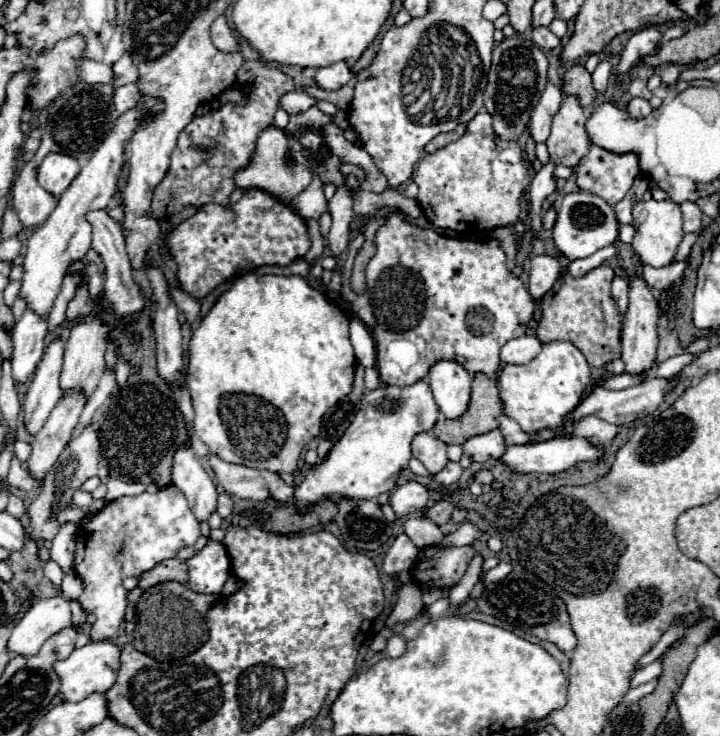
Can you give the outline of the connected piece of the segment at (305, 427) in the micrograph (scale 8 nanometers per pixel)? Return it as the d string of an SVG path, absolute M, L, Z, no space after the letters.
M254 272L244 274L238 278L230 290L226 290L216 304L210 308L210 312L200 320L200 326L192 332L192 338L188 342L188 370L186 370L186 384L192 394L192 406L194 406L194 434L208 446L210 454L216 454L218 458L232 462L232 464L244 464L250 468L262 468L272 472L292 472L298 466L298 458L302 448L320 432L320 420L328 408L332 408L342 396L346 396L352 390L354 380L354 350L348 338L348 318L344 312L324 298L322 292L312 288L306 278L302 276L258 276Z

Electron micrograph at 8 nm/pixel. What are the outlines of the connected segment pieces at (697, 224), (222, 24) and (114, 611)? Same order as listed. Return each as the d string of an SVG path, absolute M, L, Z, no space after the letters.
M682 202L682 218L684 218L684 232L700 232L702 228L702 210L696 202Z
M220 16L220 18L214 20L210 32L212 32L212 42L214 42L214 46L216 46L218 50L222 50L222 52L238 52L238 50L240 50L238 40L236 40L236 36L232 34L232 30L228 28L224 16Z
M166 486L156 494L142 492L138 496L124 496L104 506L96 516L82 520L76 544L76 574L84 582L80 606L96 616L92 624L92 640L110 640L116 636L124 620L126 588L122 580L154 568L166 558L174 558L184 546L192 546L200 538L200 526L186 498L178 488Z

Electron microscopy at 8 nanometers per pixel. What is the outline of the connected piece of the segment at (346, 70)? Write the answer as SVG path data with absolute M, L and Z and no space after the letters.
M346 62L318 68L318 72L314 74L314 82L322 90L338 90L338 88L350 84L354 78L356 78L356 74L350 70L350 66Z

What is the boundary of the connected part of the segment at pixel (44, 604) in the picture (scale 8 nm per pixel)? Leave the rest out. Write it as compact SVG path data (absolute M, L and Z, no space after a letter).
M66 598L38 600L14 624L8 652L16 656L34 656L50 636L66 626L70 626L70 604Z

